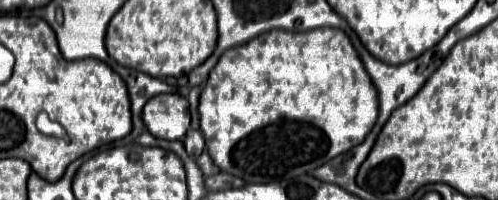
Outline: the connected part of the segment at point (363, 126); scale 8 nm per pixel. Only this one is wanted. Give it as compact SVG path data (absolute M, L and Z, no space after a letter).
M319 27L303 33L273 29L245 45L227 49L219 57L197 109L205 149L213 163L247 183L271 183L309 173L359 145L375 123L379 101L357 51L341 29Z

